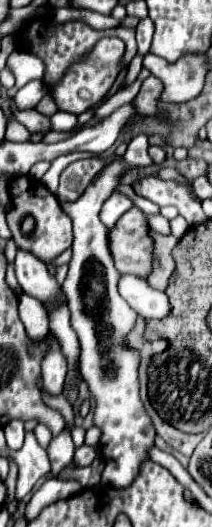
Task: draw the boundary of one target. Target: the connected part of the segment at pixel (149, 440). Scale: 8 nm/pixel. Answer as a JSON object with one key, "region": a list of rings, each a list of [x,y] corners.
{"region":[[[135,136],[129,142],[125,154],[117,162],[109,164],[99,174],[99,178],[87,186],[85,194],[77,202],[63,206],[63,210],[73,220],[73,256],[69,262],[69,274],[63,284],[63,292],[69,300],[71,326],[77,332],[81,344],[81,374],[89,384],[89,390],[97,404],[95,426],[103,430],[99,450],[107,464],[101,475],[101,483],[115,488],[125,488],[135,480],[141,462],[147,460],[147,450],[153,446],[155,430],[139,400],[139,354],[123,346],[123,336],[133,328],[137,314],[117,292],[121,274],[115,272],[109,252],[107,228],[99,220],[99,210],[129,170],[153,164],[147,148],[147,136]]]}

